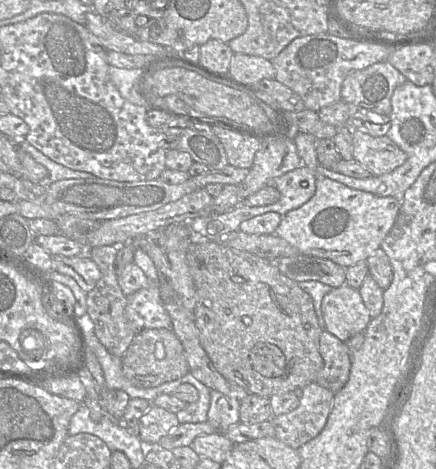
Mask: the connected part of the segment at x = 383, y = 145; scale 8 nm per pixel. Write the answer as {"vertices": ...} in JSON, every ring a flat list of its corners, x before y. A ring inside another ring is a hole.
{"vertices":[[354,130,353,159,374,176,392,172,407,160,407,154,388,136,373,137]]}

